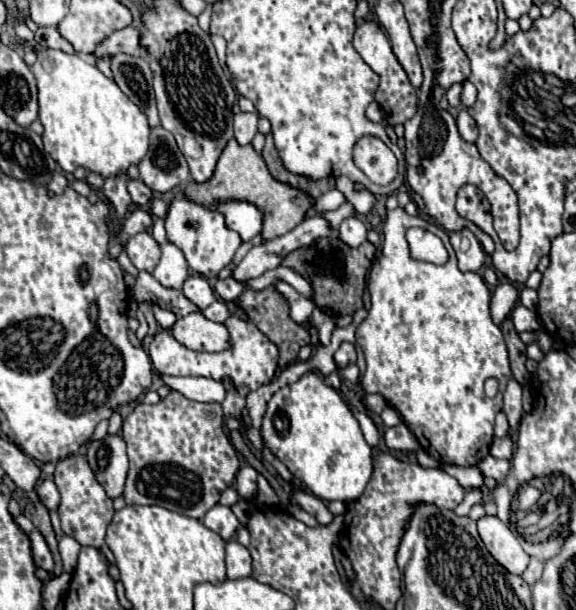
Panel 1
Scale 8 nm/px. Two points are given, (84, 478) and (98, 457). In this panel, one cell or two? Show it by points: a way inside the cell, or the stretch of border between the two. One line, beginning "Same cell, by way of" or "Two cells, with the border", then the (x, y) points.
Two cells, with the border (84, 451), (87, 455), (89, 466), (95, 473), (97, 482), (103, 486), (107, 496), (114, 499)

